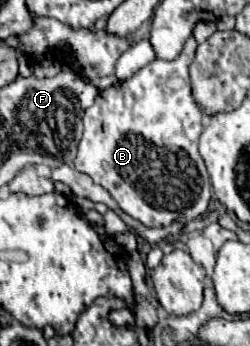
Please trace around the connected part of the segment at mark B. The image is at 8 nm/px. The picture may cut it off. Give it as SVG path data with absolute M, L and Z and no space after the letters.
M191 37L177 59L153 59L133 77L99 91L95 103L83 117L85 131L73 163L75 169L87 173L97 185L107 189L119 209L145 227L167 227L173 221L193 221L207 213L211 199L207 167L197 151L199 133L203 129L203 109L195 103L189 83L189 65L195 57L195 49L197 41Z

